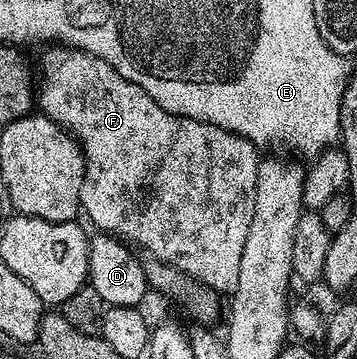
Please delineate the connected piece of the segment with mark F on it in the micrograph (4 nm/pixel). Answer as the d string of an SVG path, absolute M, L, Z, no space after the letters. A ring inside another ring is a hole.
M50 45L42 55L42 71L40 67L40 90L36 95L39 108L51 119L61 125L65 131L70 132L82 147L82 155L86 158L86 172L82 178L80 189L80 207L97 230L102 233L113 233L123 240L129 241L135 248L143 247L151 251L151 256L157 257L161 263L172 265L184 275L206 284L215 289L232 289L240 277L240 253L244 253L244 241L248 238L248 225L252 225L252 209L256 201L256 173L260 162L259 148L255 147L249 139L240 137L235 131L220 129L216 125L208 125L204 121L196 121L188 117L180 117L160 109L156 101L140 85L120 77L108 61L96 57L87 51L65 45Z

